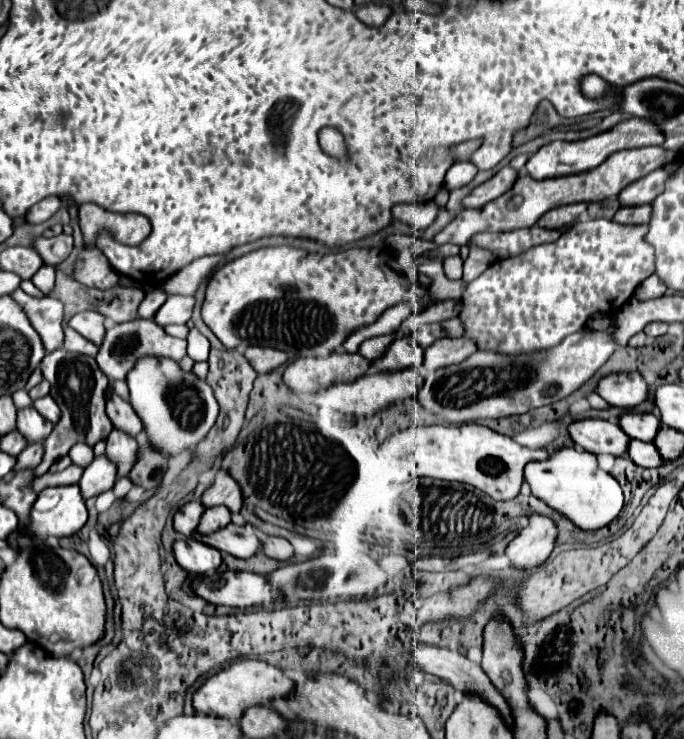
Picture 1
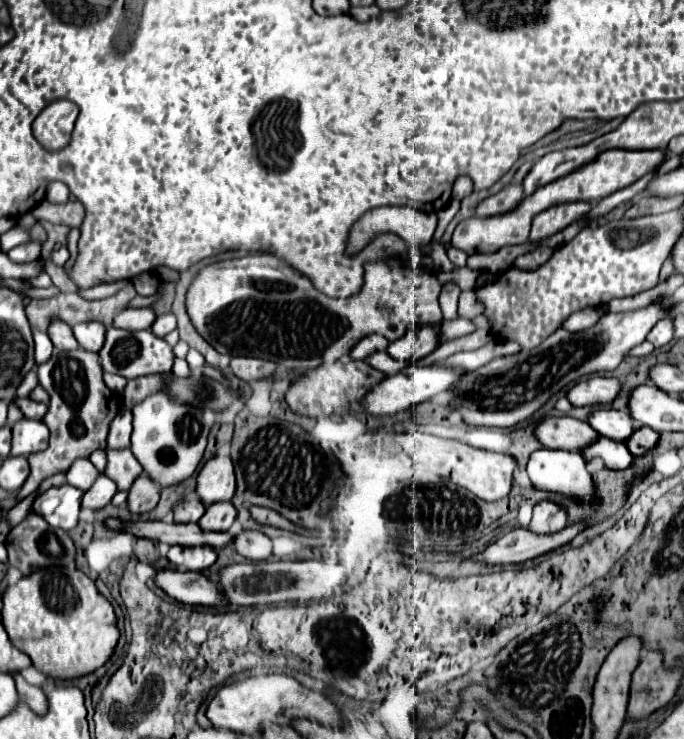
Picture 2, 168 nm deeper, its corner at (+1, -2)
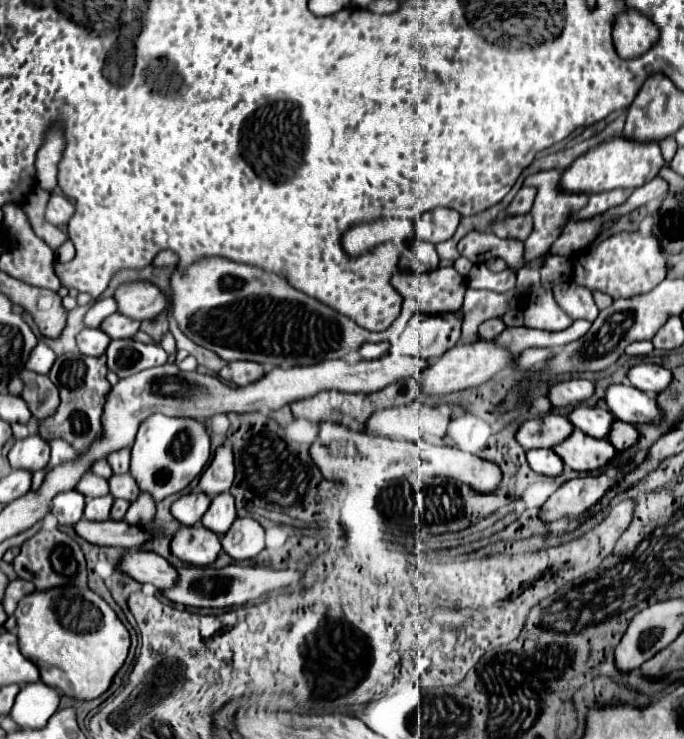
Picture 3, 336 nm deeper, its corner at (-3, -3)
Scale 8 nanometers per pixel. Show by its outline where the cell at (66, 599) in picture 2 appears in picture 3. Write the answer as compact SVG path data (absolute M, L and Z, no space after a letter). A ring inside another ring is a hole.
M54 587L48 591L36 591L32 595L26 595L18 603L14 615L18 619L18 641L22 655L40 669L42 681L48 687L60 689L64 695L72 699L90 701L100 697L104 691L108 691L114 675L120 671L128 657L128 629L122 625L122 621L116 617L110 605L90 589L82 591L78 587Z

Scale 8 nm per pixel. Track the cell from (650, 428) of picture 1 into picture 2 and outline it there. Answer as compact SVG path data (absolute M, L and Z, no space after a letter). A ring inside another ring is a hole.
M612 408L590 414L588 424L600 430L600 436L620 440L620 442L626 442L638 428L634 418L626 410L612 410Z

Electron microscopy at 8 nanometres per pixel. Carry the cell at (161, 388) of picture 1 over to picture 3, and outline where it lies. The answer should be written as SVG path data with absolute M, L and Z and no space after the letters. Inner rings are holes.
M166 415L148 417L136 435L132 445L130 475L136 479L140 491L148 493L154 501L182 491L210 459L210 439L204 423L194 419L172 419Z

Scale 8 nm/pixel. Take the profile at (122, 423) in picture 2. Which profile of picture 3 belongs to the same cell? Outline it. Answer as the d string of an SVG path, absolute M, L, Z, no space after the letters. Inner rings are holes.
M130 449L116 451L116 453L108 455L108 465L112 467L112 473L114 475L128 473L128 467L130 467Z

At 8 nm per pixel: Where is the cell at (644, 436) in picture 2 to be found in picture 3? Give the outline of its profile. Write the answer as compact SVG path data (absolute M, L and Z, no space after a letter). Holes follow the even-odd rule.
M614 421L612 427L610 427L610 433L608 433L608 441L616 447L616 451L624 451L638 441L638 435L640 433L638 433L636 427L632 427L628 423Z

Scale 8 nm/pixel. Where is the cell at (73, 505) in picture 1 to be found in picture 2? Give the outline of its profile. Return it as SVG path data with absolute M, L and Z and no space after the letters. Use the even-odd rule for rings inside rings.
M58 486L58 488L50 488L46 492L48 496L58 496L60 498L60 504L58 508L50 514L50 516L44 516L44 520L54 526L54 528L60 528L64 532L70 532L76 524L78 524L78 514L80 514L80 498L82 498L82 490L74 488L74 486Z

